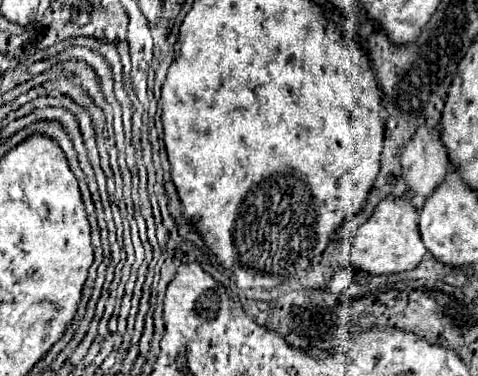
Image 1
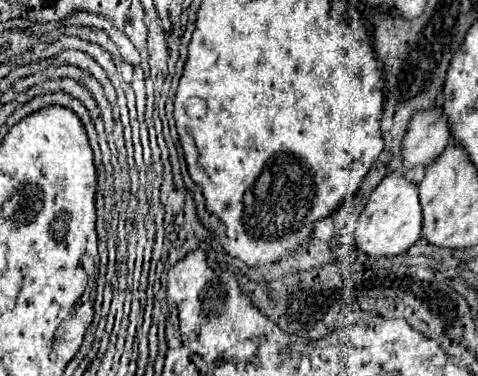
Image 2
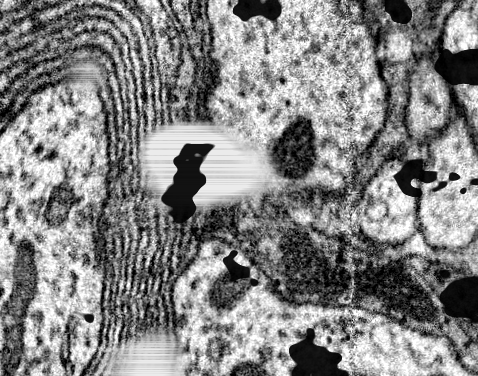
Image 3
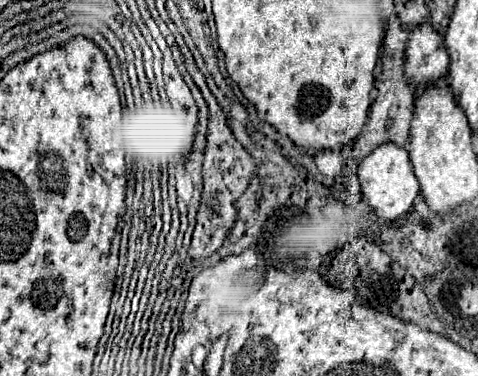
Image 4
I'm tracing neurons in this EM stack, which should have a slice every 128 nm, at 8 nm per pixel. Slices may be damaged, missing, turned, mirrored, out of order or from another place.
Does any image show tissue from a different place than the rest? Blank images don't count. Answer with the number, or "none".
none

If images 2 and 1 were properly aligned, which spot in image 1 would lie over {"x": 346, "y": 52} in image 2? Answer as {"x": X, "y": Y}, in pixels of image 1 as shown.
{"x": 343, "y": 49}

